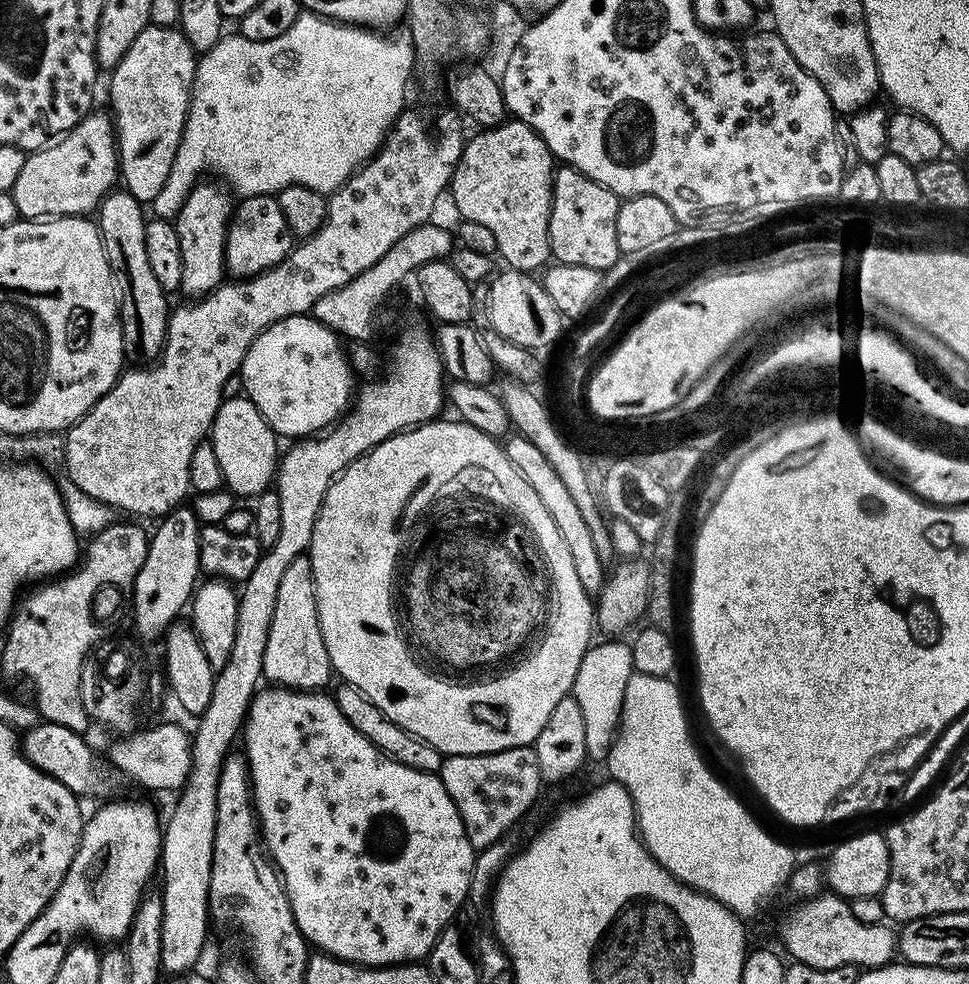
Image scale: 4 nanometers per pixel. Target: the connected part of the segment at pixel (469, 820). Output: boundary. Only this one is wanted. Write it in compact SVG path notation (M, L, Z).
M532 746L527 748L507 748L501 752L486 754L458 754L444 756L438 773L442 786L446 786L446 794L458 806L458 814L462 818L462 826L466 838L470 838L470 846L483 850L501 843L504 835L531 810L540 796L542 781L539 774L538 758Z

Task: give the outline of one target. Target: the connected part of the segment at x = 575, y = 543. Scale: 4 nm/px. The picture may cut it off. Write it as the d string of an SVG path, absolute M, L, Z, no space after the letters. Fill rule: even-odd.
M509 435L503 449L512 465L522 474L522 478L526 478L526 482L530 482L530 486L534 486L534 494L538 494L542 506L546 506L550 518L554 518L554 526L558 526L558 534L562 534L562 542L566 542L566 550L570 550L570 558L574 558L574 570L578 573L578 582L582 582L582 590L586 590L589 594L603 593L606 562L602 558L598 558L598 550L594 550L594 542L590 539L590 530L586 526L586 521L582 519L582 514L578 510L578 505L574 503L574 498L570 498L570 494L566 491L566 485L562 482L562 478L558 478L554 466L550 466L550 462L546 462L542 450L538 450L538 446L534 446L534 442L530 442L522 435Z

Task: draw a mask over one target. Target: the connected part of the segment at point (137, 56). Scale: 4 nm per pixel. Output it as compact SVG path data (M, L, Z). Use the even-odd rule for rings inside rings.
M149 24L136 36L122 60L111 69L112 85L108 88L108 96L112 99L110 112L114 117L119 175L125 191L141 204L151 204L169 178L170 167L176 157L184 133L185 119L188 117L197 59L195 50L179 29Z

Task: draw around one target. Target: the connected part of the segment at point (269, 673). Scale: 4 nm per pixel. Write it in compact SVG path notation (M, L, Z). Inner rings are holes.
M307 555L299 556L290 562L290 566L286 566L286 574L282 574L282 582L278 586L278 602L274 602L270 638L266 638L263 679L281 688L320 690L333 676L328 647L318 622L312 561Z

